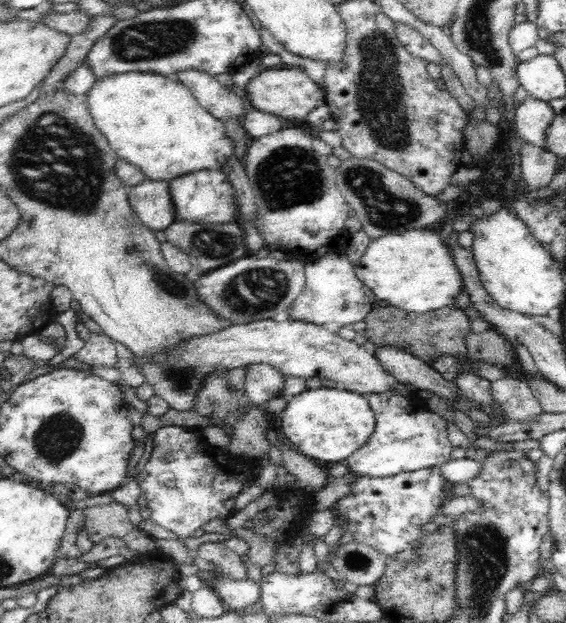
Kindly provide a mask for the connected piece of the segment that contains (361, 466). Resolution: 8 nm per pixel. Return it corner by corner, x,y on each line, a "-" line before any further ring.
395,390
366,396
376,417
376,426
367,443
345,459
349,471
355,476
391,477
399,472
441,467
451,459
453,445
447,436
447,420
444,417
429,409
416,409
410,398

